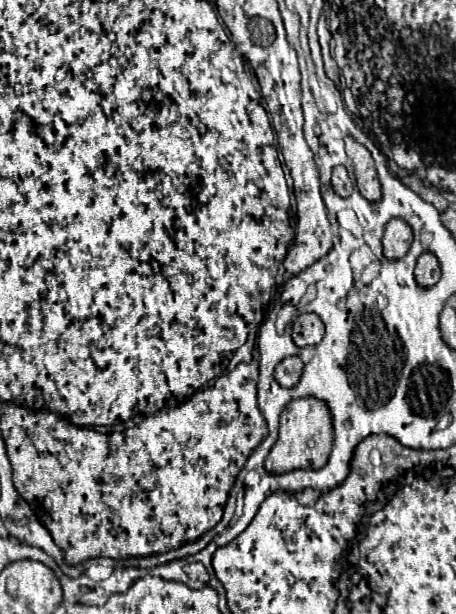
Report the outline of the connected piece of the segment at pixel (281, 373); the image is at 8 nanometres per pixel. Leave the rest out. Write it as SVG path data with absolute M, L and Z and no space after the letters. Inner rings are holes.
M296 355L286 357L276 365L274 377L282 387L294 387L298 383L298 379L300 379L302 367L304 367L304 363L302 363L300 357L296 357Z

